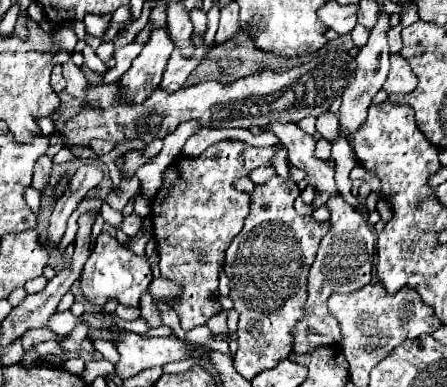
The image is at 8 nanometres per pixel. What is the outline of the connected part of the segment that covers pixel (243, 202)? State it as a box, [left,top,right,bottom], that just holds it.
[152,141,276,329]

